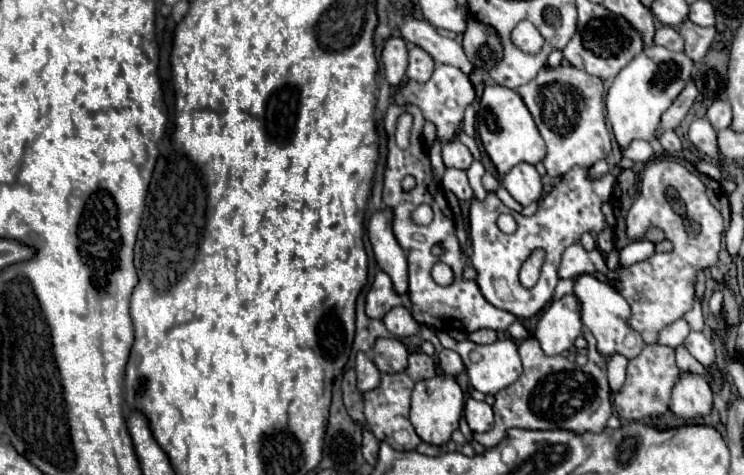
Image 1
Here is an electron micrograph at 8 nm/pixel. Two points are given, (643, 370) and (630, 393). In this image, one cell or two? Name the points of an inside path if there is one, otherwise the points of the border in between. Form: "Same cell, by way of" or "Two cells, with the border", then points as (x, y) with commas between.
Same cell, by way of (640, 383)

